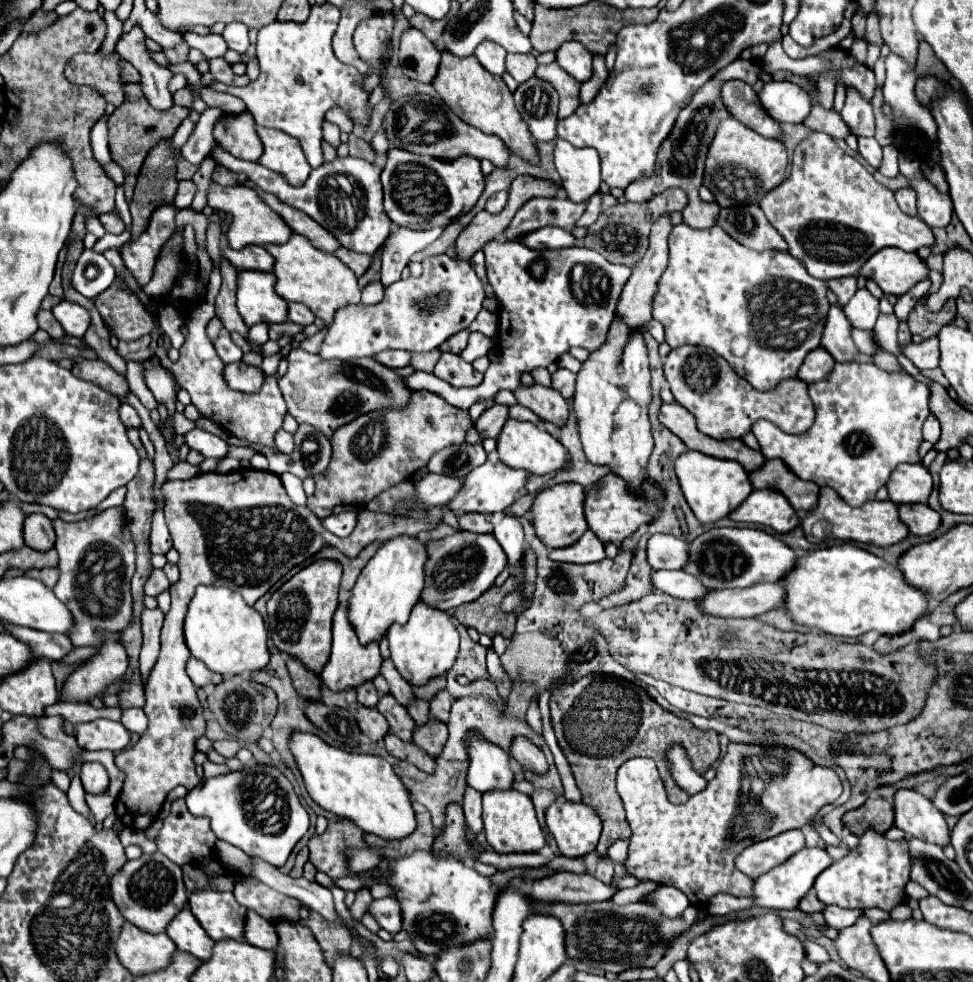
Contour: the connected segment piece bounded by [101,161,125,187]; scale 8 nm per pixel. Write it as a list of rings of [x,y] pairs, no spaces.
[[[111,161],[111,163],[105,163],[105,165],[101,165],[105,171],[107,171],[107,177],[111,177],[111,181],[119,187],[119,185],[123,185],[123,179],[125,179],[125,173],[123,173],[123,169],[115,163],[115,161]]]

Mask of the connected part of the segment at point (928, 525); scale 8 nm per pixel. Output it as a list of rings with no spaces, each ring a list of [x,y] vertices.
[[[923,503],[899,505],[899,519],[907,525],[911,535],[929,535],[939,527],[941,521],[939,513]]]

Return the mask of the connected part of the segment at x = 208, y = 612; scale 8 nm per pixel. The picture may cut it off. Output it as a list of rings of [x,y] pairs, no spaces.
[[[199,585],[185,619],[185,641],[191,655],[221,675],[261,671],[269,663],[267,629],[263,617],[243,597],[227,587]]]

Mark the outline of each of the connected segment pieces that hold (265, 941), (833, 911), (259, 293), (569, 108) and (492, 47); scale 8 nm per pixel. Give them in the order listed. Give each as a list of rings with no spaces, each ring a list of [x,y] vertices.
[[[247,911],[245,915],[245,937],[243,939],[261,949],[275,949],[279,941],[273,923],[259,917],[255,911]]]
[[[829,905],[829,907],[825,907],[823,915],[825,915],[829,927],[845,929],[847,925],[855,925],[855,921],[859,917],[863,917],[863,909],[839,909],[835,905]]]
[[[265,271],[237,273],[237,309],[249,327],[287,319],[287,301],[275,295],[275,275]]]
[[[555,61],[549,65],[539,65],[537,67],[537,77],[541,77],[543,81],[549,81],[557,93],[559,93],[559,119],[569,117],[571,113],[575,113],[575,109],[581,105],[579,101],[579,87],[581,83],[575,81],[569,73],[565,73]]]
[[[483,41],[477,49],[475,49],[475,57],[479,59],[479,63],[493,75],[503,75],[505,73],[505,57],[507,51],[501,49],[499,45],[491,43],[491,41]]]

